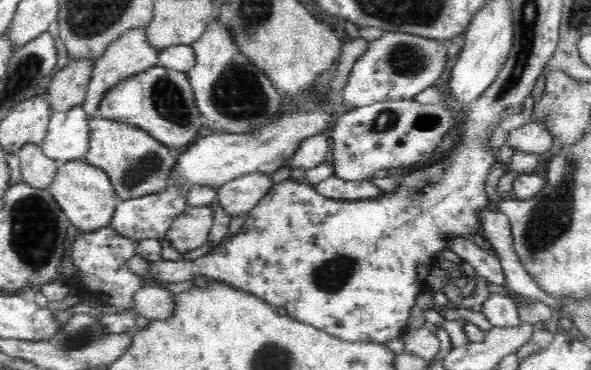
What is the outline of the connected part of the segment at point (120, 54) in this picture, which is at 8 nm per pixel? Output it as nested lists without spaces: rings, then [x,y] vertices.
[[[142,28],[129,31],[127,34],[120,36],[120,39],[110,44],[107,51],[93,62],[92,74],[89,79],[88,88],[85,91],[85,99],[81,104],[89,118],[97,116],[101,100],[116,84],[122,83],[124,79],[159,64],[159,51],[153,50],[146,43],[145,32],[146,28]]]

